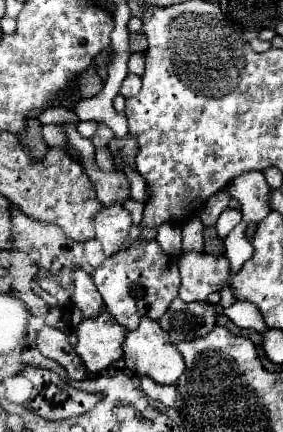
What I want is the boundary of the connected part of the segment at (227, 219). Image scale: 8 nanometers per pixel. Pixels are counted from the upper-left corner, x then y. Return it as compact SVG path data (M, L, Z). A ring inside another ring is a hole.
M226 208L226 210L220 214L218 222L216 222L218 236L220 236L220 238L226 238L226 236L228 236L228 232L230 232L236 224L240 224L240 220L242 220L242 212L240 212L240 210Z

